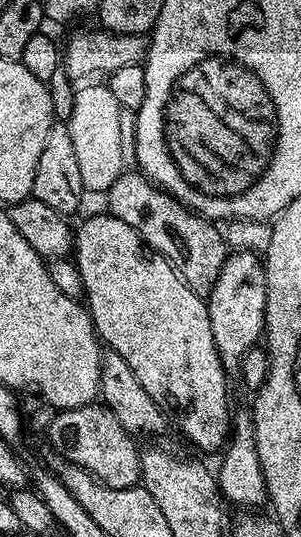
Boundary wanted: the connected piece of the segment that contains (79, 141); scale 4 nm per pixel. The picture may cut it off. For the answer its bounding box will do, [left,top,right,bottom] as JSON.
[67,83,124,193]

